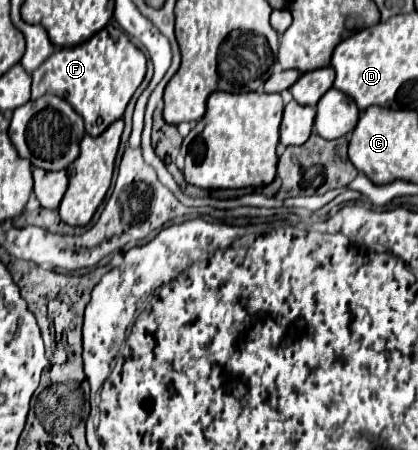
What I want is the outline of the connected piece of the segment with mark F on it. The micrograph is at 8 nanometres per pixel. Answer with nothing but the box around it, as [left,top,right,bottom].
[31,24,147,136]

